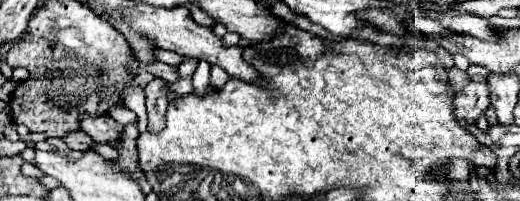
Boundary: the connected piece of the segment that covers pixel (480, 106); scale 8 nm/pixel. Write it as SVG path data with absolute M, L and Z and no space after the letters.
M474 76L472 82L456 94L456 118L470 126L490 106L490 90L484 76Z

